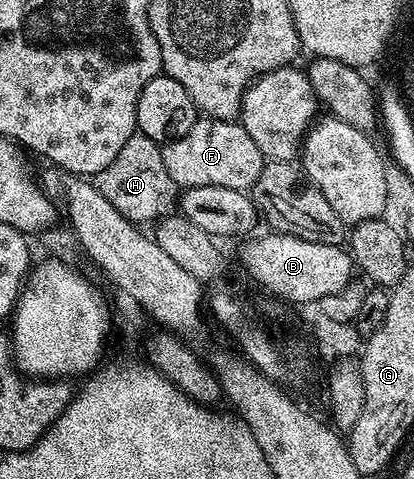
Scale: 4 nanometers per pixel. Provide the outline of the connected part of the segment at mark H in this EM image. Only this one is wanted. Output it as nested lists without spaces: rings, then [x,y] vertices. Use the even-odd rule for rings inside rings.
[[[137,131],[130,137],[129,141],[126,141],[125,145],[122,145],[122,150],[114,157],[114,161],[106,169],[99,171],[94,177],[94,182],[98,191],[102,193],[102,197],[105,197],[106,201],[114,206],[114,209],[133,223],[145,225],[144,223],[148,221],[152,223],[165,217],[165,215],[171,214],[177,206],[178,188],[176,183],[167,176],[161,144]]]

